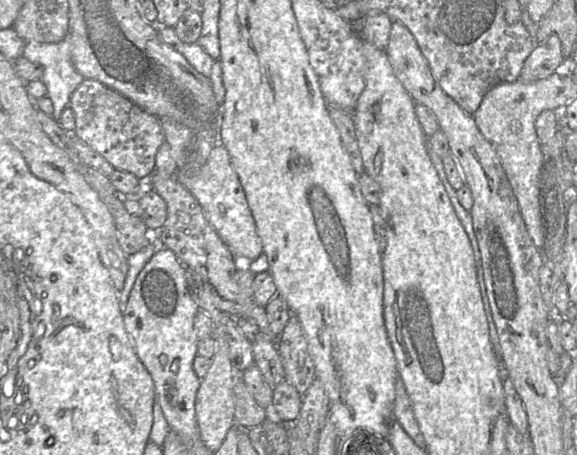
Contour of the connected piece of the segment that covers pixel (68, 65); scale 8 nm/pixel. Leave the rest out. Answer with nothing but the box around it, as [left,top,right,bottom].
[23,33,85,122]

